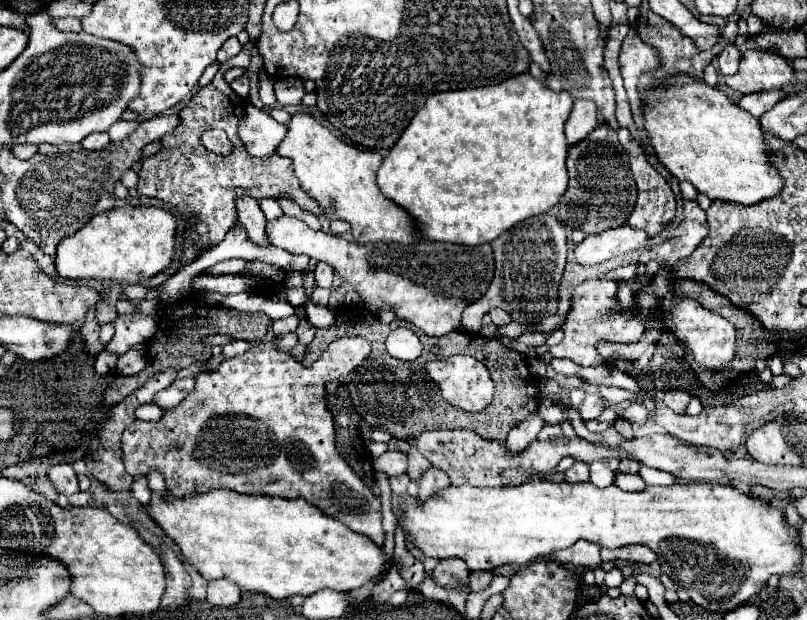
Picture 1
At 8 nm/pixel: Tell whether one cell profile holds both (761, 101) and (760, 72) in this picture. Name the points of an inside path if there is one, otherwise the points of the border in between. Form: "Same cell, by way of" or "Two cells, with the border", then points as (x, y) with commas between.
Two cells, with the border (741, 96), (752, 94), (755, 92), (771, 91), (789, 87)

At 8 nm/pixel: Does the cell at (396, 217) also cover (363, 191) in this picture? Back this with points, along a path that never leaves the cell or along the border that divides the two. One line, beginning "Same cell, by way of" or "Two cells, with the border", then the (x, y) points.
Same cell, by way of (378, 204)

